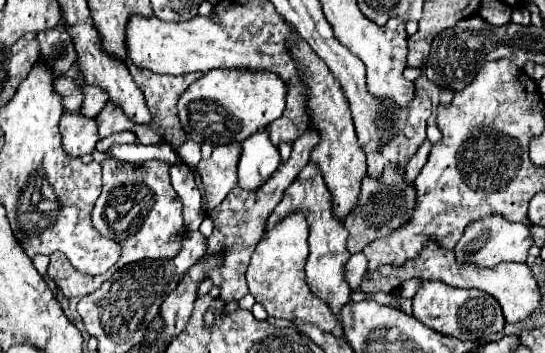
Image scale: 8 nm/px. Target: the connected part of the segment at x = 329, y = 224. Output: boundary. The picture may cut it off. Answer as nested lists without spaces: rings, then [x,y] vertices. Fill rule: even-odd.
[[[308,163],[300,175],[294,179],[294,183],[284,191],[282,201],[276,205],[276,209],[270,213],[268,221],[266,221],[266,231],[270,231],[280,219],[284,219],[286,215],[292,213],[304,213],[304,217],[308,219],[310,225],[310,255],[306,261],[306,281],[308,287],[312,289],[314,295],[318,295],[332,311],[332,315],[338,319],[340,323],[340,311],[346,303],[350,303],[350,295],[352,295],[352,287],[348,285],[344,273],[346,273],[346,263],[350,259],[350,253],[346,249],[346,237],[348,233],[344,231],[342,221],[336,223],[336,219],[332,219],[332,199],[328,195],[328,189],[322,183],[324,179],[320,179],[320,171],[316,171],[316,167],[312,167],[312,163]]]

